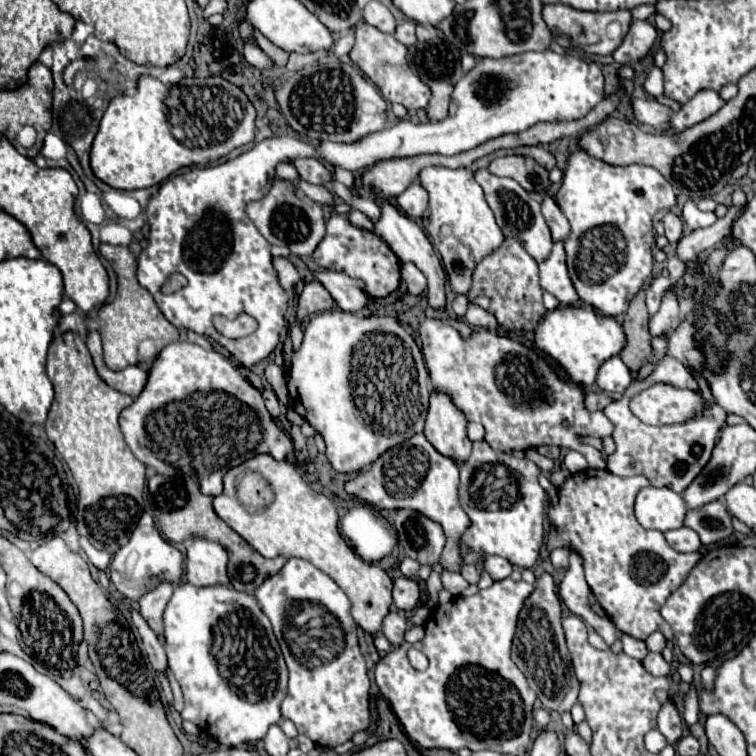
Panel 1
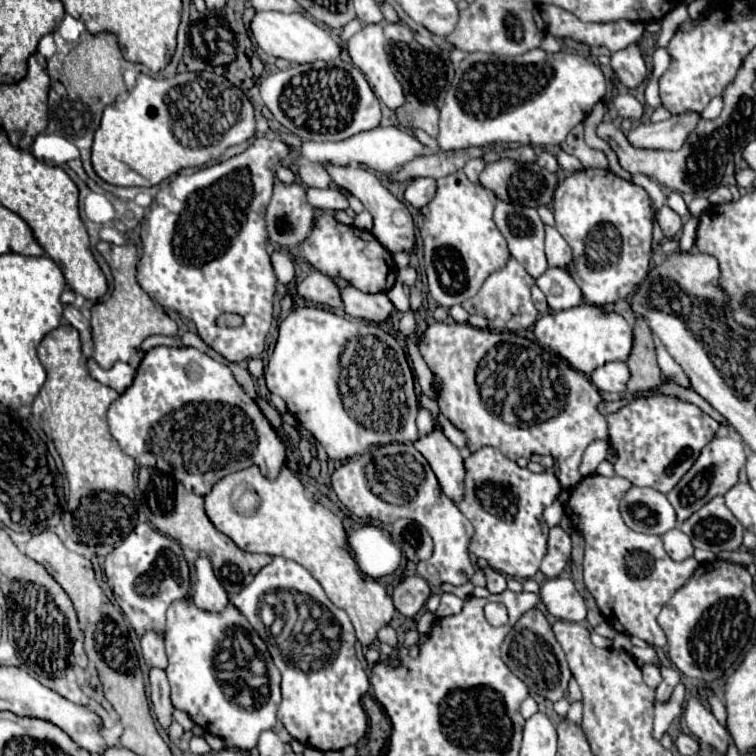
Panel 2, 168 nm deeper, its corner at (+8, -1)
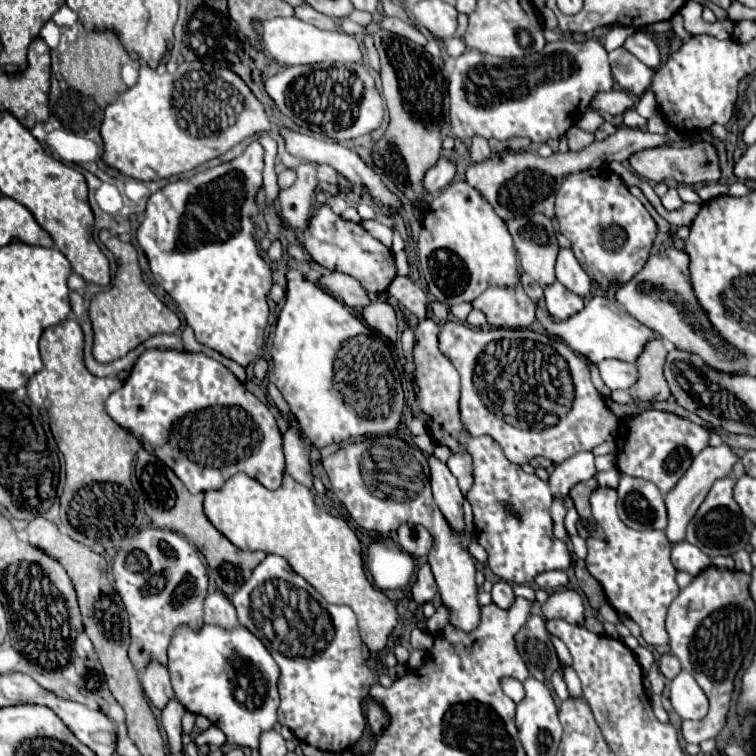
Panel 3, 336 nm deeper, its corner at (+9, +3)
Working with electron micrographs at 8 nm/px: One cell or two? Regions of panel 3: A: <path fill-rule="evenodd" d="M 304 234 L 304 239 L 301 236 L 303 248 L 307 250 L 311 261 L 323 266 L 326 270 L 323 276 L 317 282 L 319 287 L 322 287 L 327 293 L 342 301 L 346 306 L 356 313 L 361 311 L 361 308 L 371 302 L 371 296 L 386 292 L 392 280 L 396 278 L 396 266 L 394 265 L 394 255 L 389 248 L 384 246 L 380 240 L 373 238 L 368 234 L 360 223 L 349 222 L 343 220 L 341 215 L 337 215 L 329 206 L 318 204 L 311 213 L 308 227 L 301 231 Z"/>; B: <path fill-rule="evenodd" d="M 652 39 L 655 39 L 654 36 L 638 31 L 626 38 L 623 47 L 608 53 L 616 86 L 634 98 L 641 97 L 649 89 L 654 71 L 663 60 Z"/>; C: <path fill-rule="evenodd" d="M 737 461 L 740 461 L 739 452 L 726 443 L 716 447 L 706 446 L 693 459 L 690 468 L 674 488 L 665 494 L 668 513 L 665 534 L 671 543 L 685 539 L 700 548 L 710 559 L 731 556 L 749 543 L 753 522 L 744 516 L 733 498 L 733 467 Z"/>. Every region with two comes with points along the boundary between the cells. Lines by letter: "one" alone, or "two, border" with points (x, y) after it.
A: two, border (326, 271), (342, 271), (351, 275), (370, 296)
B: two, border (622, 47), (638, 58), (654, 69)
C: two, border (732, 476), (719, 478), (708, 489), (704, 499), (686, 525), (685, 538)

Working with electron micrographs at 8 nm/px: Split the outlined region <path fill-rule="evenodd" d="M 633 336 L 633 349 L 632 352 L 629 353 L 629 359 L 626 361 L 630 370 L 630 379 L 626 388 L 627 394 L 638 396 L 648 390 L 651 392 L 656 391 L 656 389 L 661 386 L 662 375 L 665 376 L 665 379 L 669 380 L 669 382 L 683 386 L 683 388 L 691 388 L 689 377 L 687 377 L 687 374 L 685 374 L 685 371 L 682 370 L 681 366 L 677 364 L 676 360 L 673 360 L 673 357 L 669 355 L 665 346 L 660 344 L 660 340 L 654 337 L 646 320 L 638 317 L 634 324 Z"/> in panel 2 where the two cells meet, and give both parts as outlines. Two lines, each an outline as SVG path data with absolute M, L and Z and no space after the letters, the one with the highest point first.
M638 317L633 336L633 349L626 361L630 370L626 391L631 396L638 396L648 390L656 391L661 386L662 373L657 363L655 337L646 320Z
M656 338L654 339L654 343L656 343L657 363L665 379L679 386L683 386L683 388L691 388L689 377L687 377L681 366L677 364L676 360L673 360L673 357L669 355L665 346L660 344L660 340Z

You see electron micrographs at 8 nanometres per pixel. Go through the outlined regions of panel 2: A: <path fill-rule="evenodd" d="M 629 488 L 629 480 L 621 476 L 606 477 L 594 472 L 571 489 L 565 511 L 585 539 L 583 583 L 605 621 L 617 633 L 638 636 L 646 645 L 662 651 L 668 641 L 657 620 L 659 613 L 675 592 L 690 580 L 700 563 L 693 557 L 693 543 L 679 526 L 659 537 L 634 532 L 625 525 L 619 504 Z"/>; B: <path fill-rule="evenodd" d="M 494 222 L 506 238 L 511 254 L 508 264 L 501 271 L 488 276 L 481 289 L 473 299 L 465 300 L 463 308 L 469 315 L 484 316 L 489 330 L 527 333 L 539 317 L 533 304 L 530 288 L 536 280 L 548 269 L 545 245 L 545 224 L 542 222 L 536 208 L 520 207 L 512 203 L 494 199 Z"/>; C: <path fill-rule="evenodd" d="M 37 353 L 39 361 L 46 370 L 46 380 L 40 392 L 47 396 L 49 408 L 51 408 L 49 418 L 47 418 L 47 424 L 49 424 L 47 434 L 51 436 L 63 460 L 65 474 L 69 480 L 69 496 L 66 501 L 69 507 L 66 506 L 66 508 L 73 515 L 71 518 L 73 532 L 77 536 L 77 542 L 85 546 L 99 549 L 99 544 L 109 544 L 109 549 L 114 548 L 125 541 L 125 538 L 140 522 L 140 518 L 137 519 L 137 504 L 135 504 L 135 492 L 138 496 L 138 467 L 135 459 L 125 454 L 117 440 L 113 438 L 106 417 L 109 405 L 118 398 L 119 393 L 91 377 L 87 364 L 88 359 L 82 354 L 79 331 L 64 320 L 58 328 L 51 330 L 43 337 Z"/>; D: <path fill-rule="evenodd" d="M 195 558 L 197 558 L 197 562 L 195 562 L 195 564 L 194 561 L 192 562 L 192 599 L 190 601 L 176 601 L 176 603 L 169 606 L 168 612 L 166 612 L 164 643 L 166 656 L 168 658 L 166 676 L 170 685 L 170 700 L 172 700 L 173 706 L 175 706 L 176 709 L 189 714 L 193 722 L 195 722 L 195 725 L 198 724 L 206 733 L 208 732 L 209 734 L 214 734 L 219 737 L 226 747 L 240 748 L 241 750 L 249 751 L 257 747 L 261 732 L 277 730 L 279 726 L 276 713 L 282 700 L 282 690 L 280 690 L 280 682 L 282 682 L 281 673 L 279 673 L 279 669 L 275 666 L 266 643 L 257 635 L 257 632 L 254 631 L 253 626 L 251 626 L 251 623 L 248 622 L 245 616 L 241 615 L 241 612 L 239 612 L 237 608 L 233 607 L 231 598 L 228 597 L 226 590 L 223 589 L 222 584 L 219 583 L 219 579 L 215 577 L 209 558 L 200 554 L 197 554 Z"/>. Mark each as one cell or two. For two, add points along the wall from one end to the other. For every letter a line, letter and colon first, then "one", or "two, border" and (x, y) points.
A: two, border (660, 537), (663, 542), (664, 551), (672, 559), (681, 561), (692, 557)
B: two, border (511, 257), (516, 259), (535, 281)
C: one
D: two, border (191, 599), (200, 609), (215, 612), (220, 611), (230, 601)

